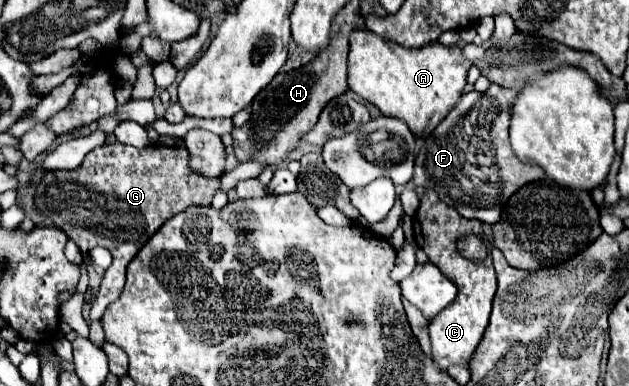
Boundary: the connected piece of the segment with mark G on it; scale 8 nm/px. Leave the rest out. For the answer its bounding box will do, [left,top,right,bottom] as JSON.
[36,141,218,321]

